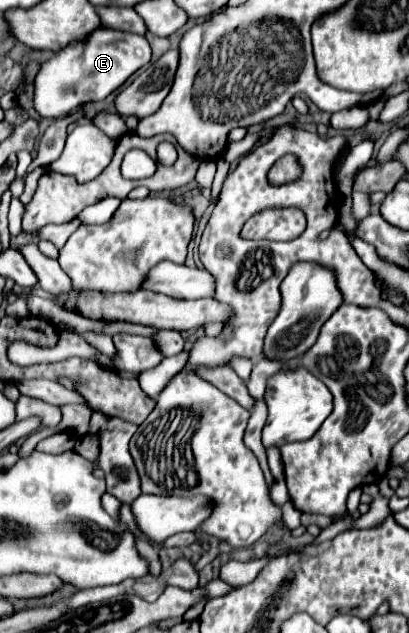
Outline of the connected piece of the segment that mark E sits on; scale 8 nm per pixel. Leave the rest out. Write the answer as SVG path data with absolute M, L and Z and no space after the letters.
M99 27L91 37L71 41L67 49L61 49L41 65L35 77L33 107L43 119L61 119L83 103L103 101L149 61L151 47L143 35Z

